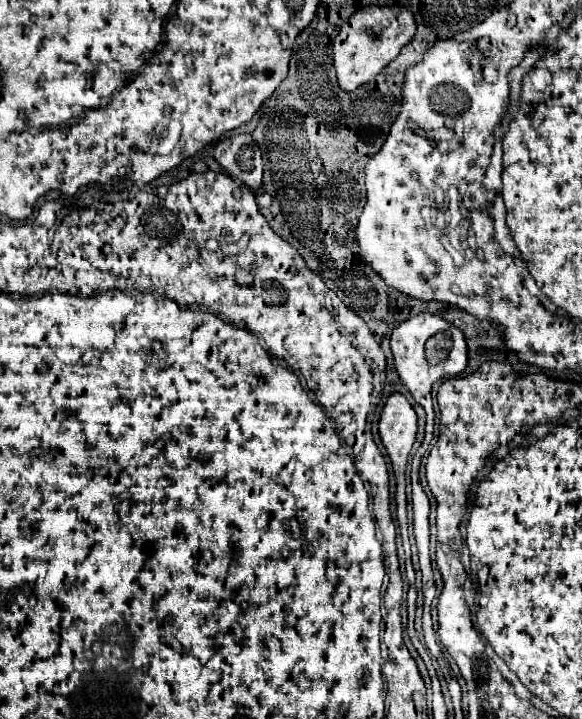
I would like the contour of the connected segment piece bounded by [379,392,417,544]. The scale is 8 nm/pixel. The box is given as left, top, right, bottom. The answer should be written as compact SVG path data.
M399 392L391 394L385 408L383 408L383 414L381 414L381 420L379 420L379 436L381 436L381 442L391 458L391 464L393 464L393 472L397 476L397 492L395 492L395 502L397 502L397 518L399 518L399 524L401 524L401 536L403 536L403 544L407 544L407 528L403 524L407 524L407 496L405 496L405 466L407 466L407 458L409 458L409 452L413 448L413 442L415 442L415 434L417 434L417 414L415 410L411 408L411 404L407 402L407 398Z

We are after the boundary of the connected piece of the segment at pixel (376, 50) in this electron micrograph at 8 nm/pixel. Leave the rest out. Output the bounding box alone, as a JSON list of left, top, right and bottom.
[333,6,417,92]

